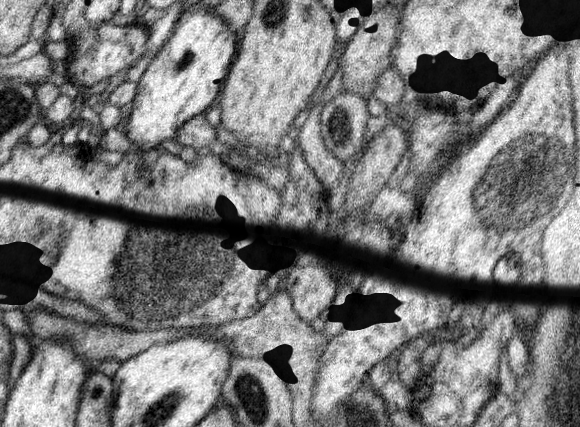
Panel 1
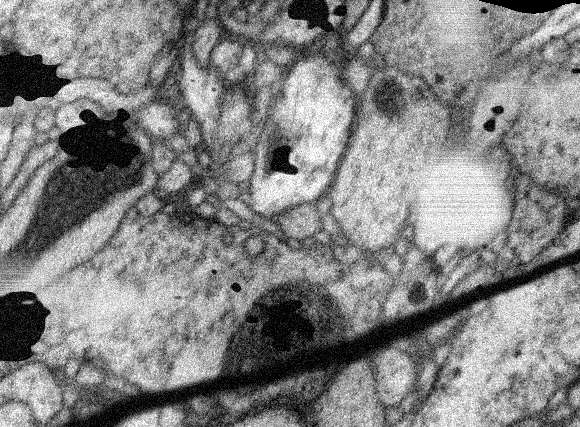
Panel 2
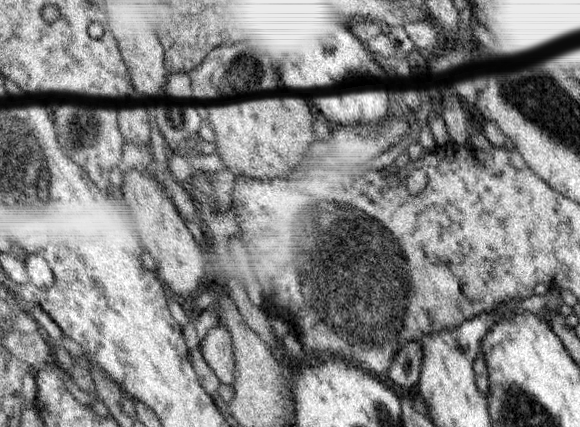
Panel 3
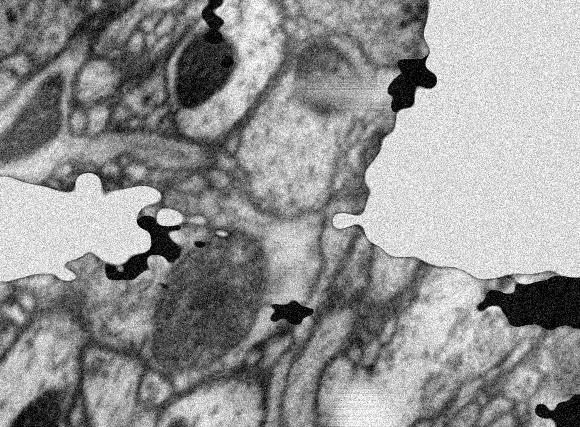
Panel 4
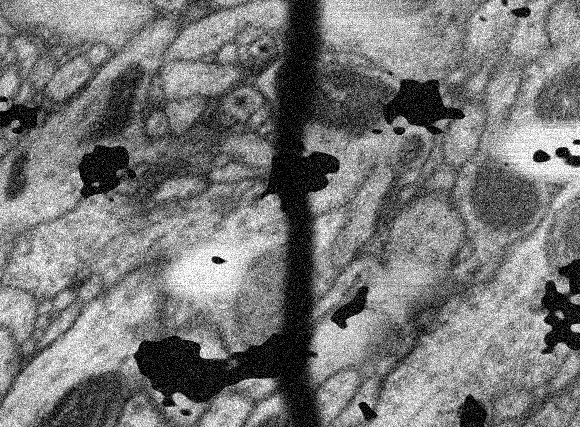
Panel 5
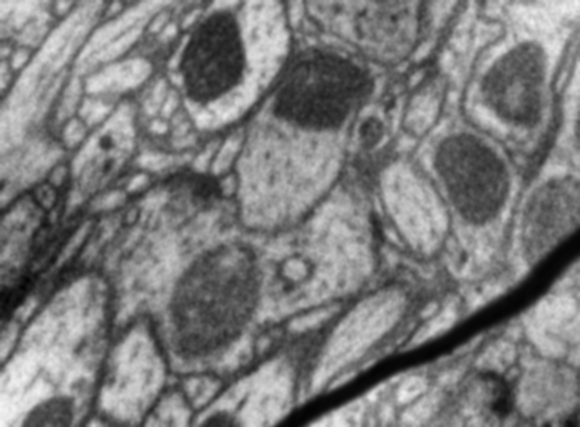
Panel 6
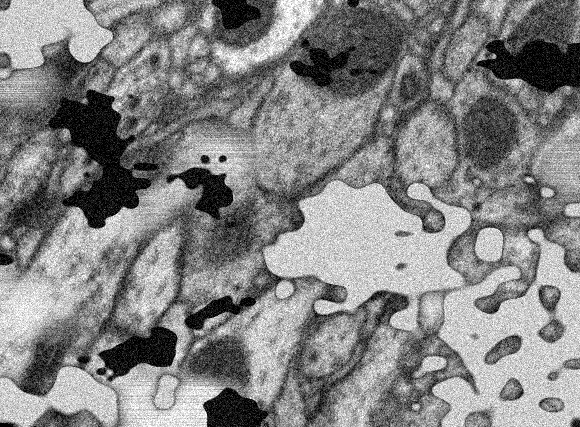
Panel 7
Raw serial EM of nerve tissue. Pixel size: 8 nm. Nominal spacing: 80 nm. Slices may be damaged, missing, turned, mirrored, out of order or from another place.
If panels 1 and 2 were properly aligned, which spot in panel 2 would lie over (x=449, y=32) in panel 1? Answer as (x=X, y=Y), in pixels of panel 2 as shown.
(x=555, y=125)

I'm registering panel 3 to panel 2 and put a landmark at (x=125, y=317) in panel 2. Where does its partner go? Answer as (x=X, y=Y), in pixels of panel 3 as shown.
(x=516, y=246)

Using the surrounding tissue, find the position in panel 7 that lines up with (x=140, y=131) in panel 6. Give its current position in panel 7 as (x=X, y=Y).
(x=165, y=79)

